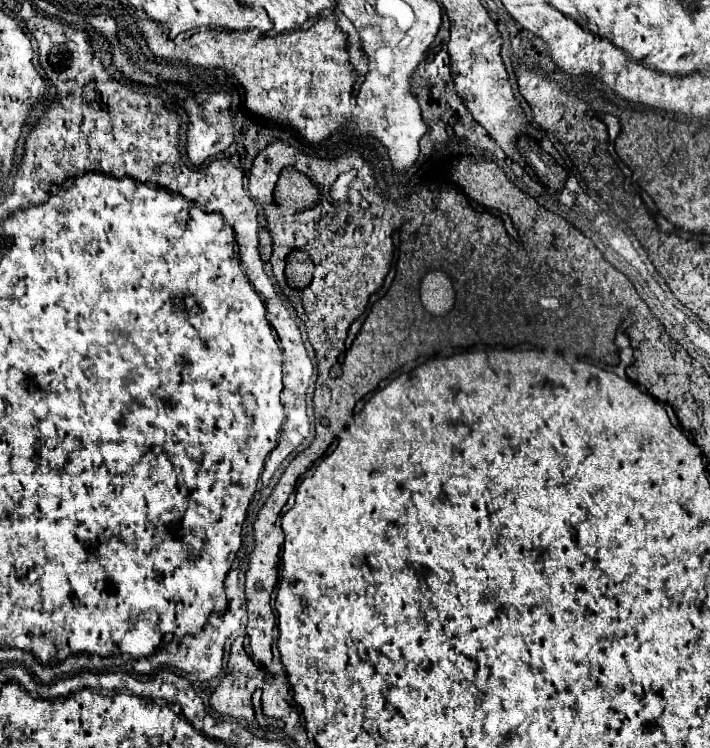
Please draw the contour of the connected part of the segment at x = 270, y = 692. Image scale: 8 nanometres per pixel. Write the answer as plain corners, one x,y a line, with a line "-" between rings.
272,676
272,680
264,680
262,688
262,712
268,718
276,718
282,722
288,722
290,710
292,710
292,696
288,688
280,682
278,676

